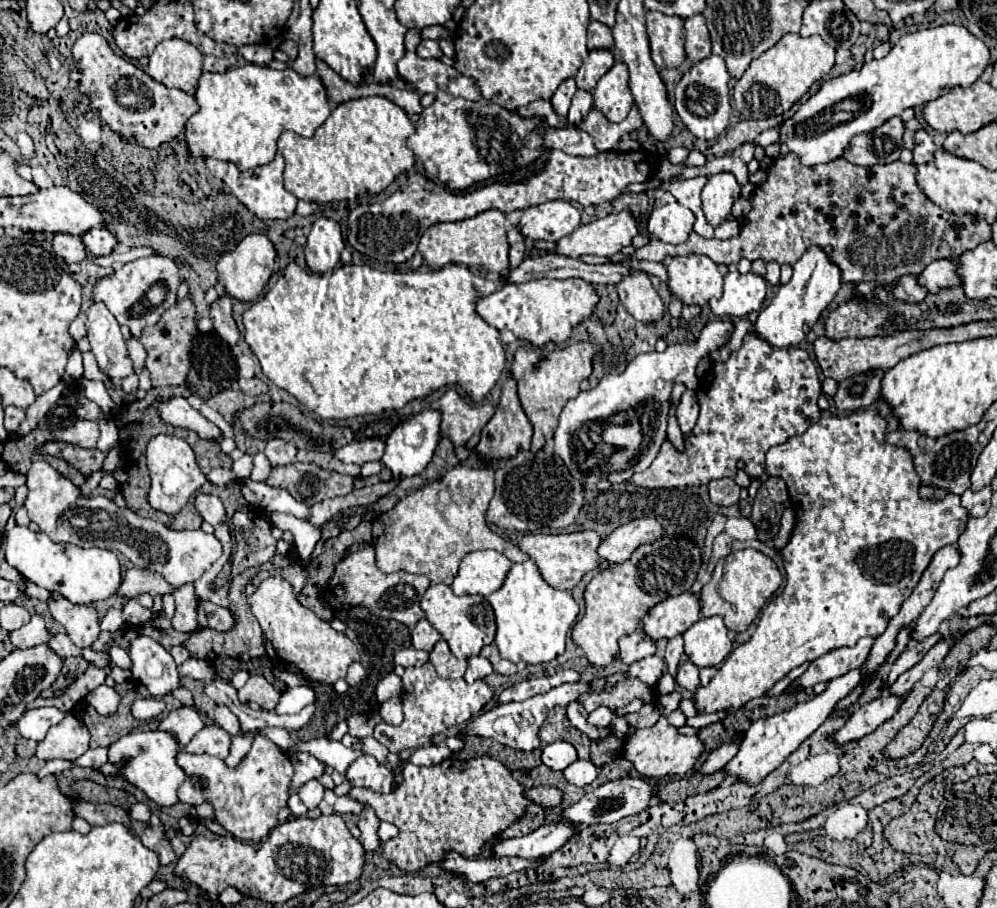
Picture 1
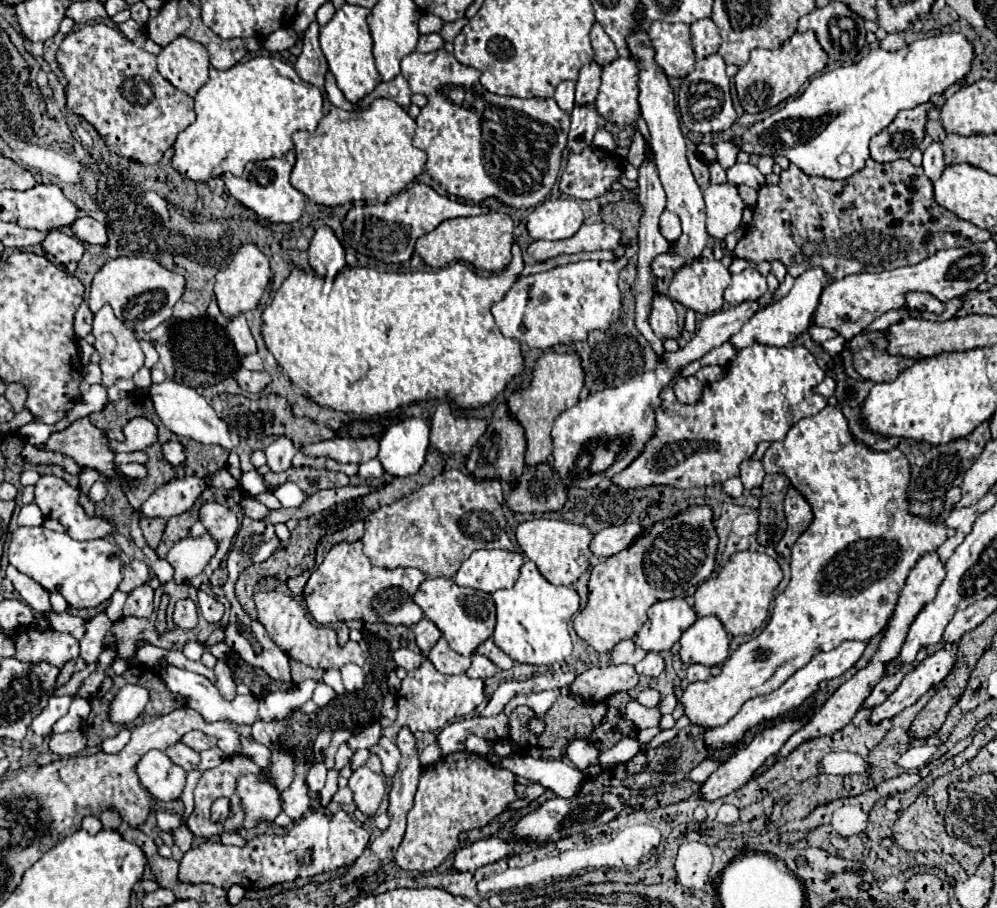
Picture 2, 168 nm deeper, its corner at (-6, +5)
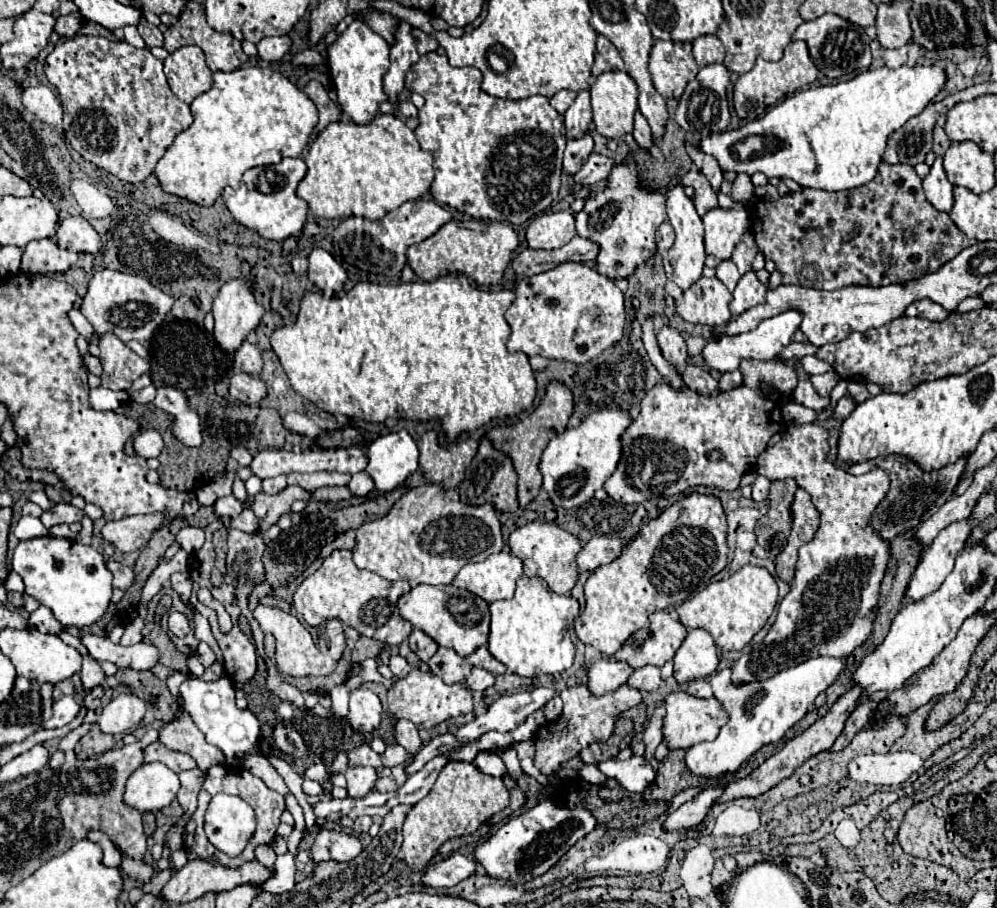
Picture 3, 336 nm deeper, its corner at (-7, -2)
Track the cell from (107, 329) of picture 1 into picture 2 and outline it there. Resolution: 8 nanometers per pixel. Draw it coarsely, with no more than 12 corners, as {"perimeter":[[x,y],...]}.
{"perimeter":[[104,305],[94,315],[94,347],[106,387],[144,365],[134,331]]}

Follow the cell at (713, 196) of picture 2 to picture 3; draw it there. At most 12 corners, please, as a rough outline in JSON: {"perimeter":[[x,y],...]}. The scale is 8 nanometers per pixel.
{"perimeter":[[717,206],[703,216],[705,252],[727,260],[751,230],[743,206]]}

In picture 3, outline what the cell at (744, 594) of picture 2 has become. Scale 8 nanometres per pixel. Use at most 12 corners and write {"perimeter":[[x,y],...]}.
{"perimeter":[[741,566],[679,608],[687,628],[741,650],[767,624],[777,582]]}

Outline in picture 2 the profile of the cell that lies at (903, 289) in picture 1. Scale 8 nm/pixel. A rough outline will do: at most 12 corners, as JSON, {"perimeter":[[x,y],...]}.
{"perimeter":[[908,293],[906,305],[918,311],[944,313],[946,305],[928,293]]}

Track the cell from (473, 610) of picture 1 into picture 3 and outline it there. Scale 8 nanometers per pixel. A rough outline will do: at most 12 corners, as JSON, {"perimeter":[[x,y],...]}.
{"perimeter":[[419,584],[401,616],[467,658],[489,638],[489,604]]}

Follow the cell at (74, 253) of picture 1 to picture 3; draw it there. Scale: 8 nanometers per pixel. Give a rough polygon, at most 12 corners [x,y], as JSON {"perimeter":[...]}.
{"perimeter":[[45,238],[27,244],[21,272],[67,272],[79,254]]}

